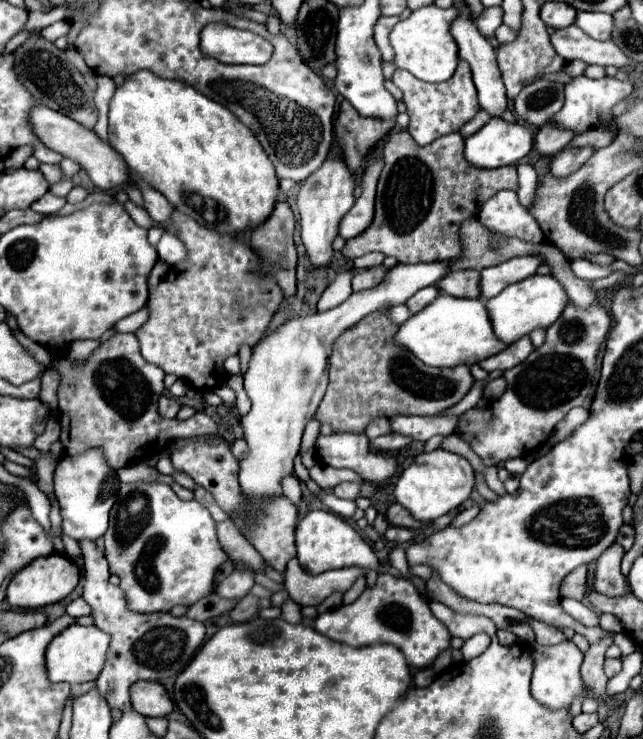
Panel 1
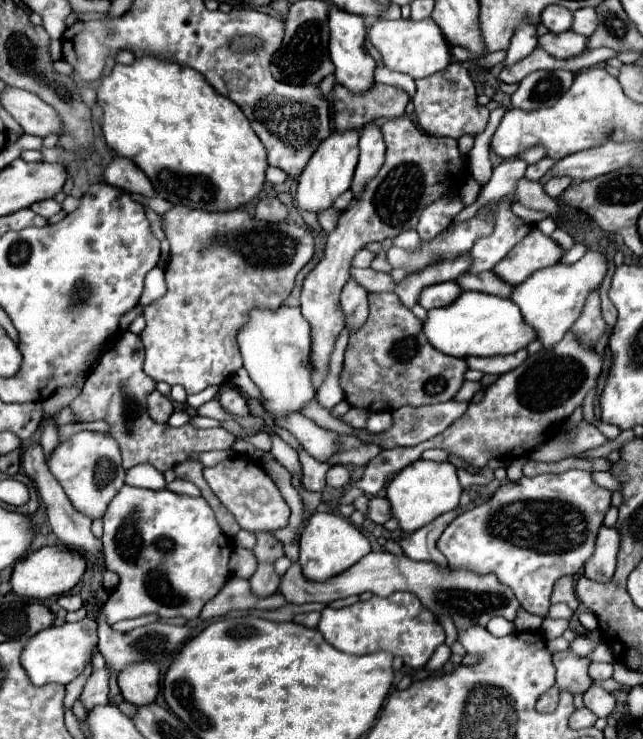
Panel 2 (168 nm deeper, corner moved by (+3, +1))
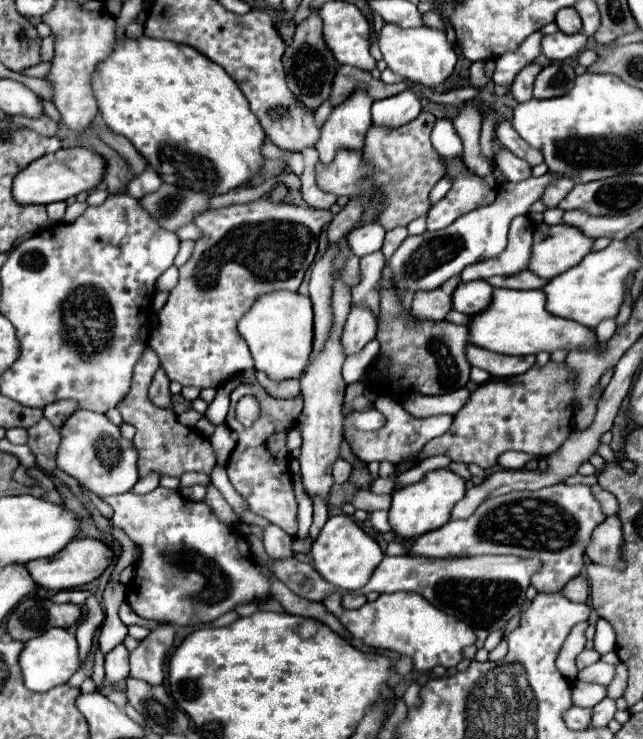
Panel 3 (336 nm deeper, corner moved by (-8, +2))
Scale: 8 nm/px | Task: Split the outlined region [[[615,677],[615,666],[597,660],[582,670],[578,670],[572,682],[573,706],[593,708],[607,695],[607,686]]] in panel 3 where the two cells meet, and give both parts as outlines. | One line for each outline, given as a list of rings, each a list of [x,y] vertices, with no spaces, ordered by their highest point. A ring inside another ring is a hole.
[[[597,660],[582,670],[578,670],[575,681],[598,684],[607,687],[615,677],[615,666],[612,666],[603,660]]]
[[[582,681],[572,682],[573,706],[580,708],[593,708],[606,697],[607,688],[602,685]]]

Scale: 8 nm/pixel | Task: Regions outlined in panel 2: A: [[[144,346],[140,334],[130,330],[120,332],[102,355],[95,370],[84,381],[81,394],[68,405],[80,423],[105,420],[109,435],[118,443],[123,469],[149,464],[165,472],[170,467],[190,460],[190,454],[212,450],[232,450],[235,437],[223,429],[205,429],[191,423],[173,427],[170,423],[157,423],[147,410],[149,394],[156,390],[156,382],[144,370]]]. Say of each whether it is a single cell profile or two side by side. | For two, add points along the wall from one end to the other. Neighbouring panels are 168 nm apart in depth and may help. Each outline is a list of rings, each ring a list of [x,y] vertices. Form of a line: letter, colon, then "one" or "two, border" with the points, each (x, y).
A: one

